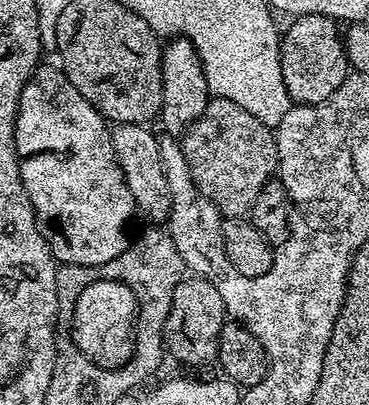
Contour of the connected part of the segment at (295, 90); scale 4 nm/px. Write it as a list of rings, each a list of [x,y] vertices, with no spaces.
[[[300,16],[289,21],[290,29],[280,36],[280,70],[282,81],[294,104],[319,104],[324,102],[340,87],[348,75],[346,45],[339,25],[328,16]]]

